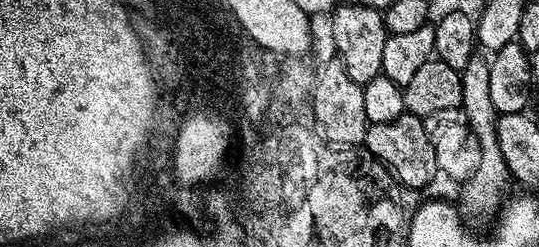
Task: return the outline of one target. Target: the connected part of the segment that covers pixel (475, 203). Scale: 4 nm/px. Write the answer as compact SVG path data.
M480 54L471 57L469 63L460 72L462 79L462 106L466 122L472 130L480 147L480 162L462 184L462 191L457 200L460 214L468 220L479 220L481 217L496 216L508 196L511 176L505 163L503 152L499 147L498 113L489 97L489 63Z

